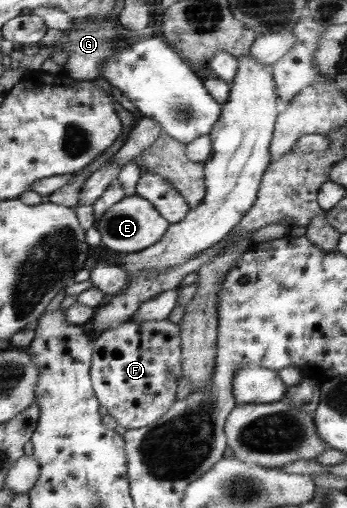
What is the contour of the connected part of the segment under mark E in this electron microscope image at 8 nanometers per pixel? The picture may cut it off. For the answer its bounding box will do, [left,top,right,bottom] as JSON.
[95,193,169,253]

